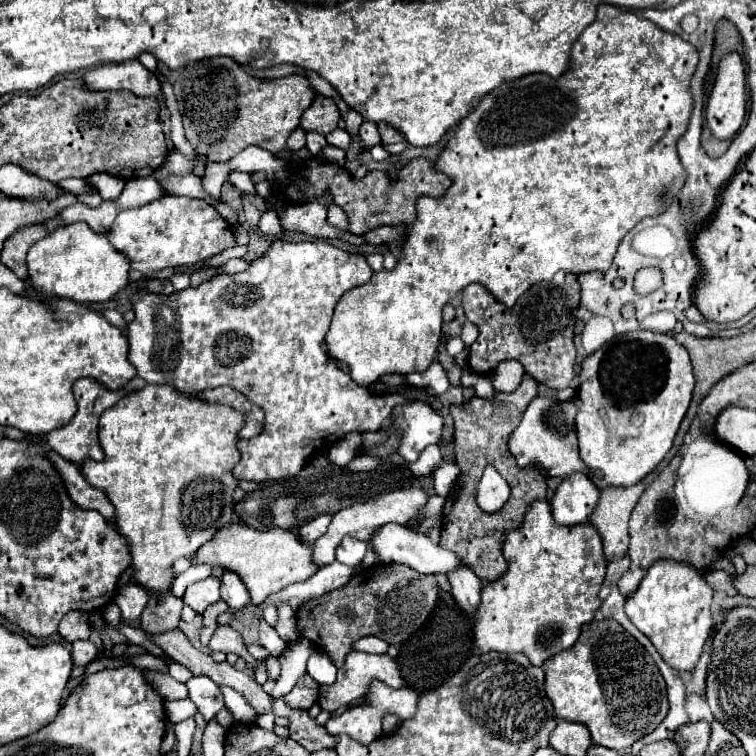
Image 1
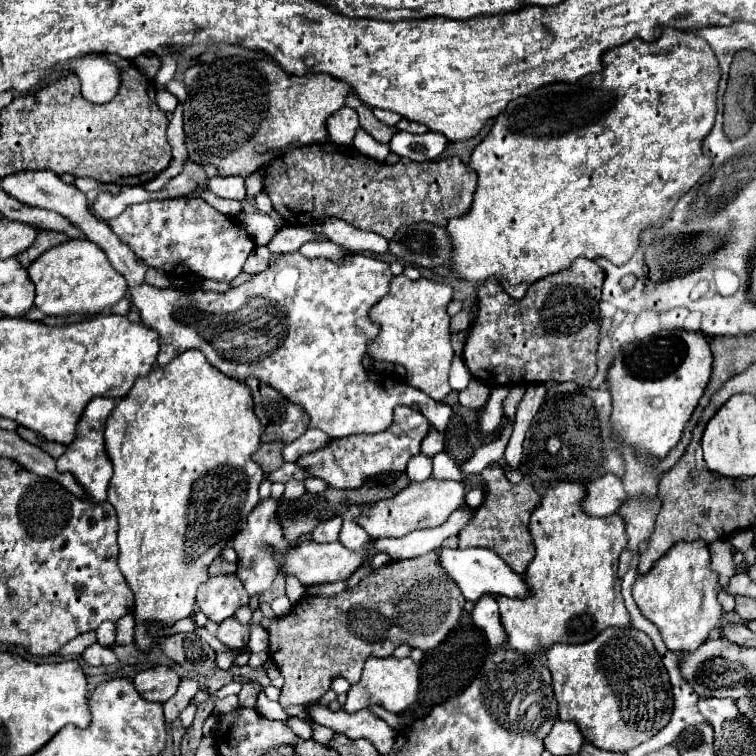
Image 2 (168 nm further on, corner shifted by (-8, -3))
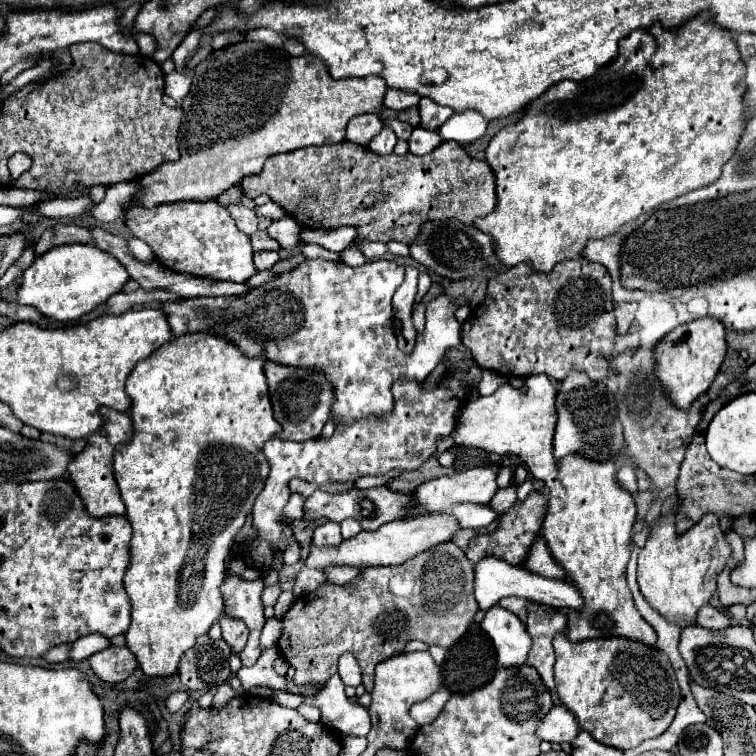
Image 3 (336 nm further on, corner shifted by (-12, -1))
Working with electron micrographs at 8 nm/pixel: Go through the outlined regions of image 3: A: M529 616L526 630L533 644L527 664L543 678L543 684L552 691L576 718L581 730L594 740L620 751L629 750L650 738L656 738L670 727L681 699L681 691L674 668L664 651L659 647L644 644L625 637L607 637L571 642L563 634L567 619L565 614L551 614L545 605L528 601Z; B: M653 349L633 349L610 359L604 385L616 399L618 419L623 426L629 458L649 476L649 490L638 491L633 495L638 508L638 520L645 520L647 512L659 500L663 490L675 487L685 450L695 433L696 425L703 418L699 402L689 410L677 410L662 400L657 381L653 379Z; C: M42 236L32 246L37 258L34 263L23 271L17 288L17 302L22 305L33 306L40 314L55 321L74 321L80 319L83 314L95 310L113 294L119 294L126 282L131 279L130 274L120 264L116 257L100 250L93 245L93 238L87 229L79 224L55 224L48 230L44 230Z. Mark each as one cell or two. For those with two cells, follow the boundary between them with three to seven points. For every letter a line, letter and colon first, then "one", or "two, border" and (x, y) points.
A: two, border (562, 633), (559, 632), (551, 642), (554, 651), (552, 675), (555, 693)
B: one
C: two, border (92, 244), (74, 242), (55, 245), (37, 257)

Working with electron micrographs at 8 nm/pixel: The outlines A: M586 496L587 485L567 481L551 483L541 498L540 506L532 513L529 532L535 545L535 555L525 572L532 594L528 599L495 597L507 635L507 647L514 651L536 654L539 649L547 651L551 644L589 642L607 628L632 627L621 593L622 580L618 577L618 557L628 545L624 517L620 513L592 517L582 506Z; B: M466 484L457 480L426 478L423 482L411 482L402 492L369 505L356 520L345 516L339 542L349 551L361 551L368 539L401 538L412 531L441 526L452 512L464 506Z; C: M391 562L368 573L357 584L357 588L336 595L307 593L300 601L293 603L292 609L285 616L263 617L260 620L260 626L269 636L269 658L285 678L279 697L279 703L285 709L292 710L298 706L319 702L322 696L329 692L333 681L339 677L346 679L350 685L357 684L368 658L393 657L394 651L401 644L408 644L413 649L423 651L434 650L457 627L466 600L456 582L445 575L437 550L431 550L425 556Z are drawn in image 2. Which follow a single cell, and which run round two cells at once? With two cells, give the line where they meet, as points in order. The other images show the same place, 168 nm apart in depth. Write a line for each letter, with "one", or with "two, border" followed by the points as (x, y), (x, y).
A: one
B: two, border (355, 520), (363, 529), (371, 538)
C: one

